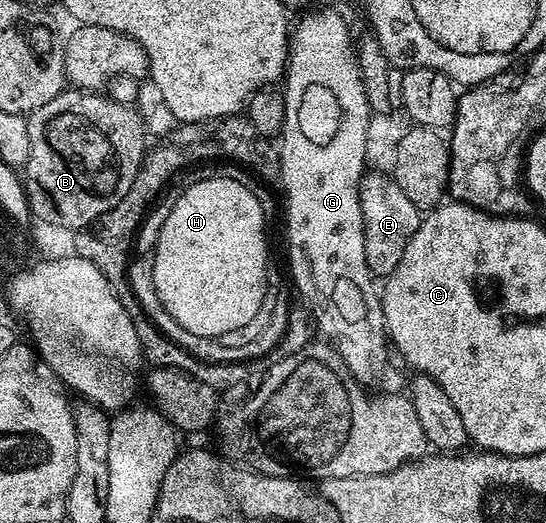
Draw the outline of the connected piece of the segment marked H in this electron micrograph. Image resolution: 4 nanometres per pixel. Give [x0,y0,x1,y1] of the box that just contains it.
[153,177,267,339]

